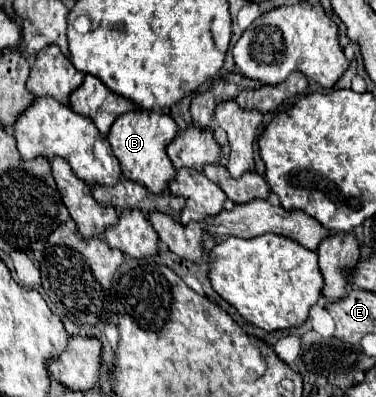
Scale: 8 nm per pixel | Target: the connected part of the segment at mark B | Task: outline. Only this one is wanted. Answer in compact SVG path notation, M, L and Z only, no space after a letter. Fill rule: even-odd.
M136 110L118 116L106 140L110 142L112 152L120 162L122 174L128 180L144 184L150 192L160 194L162 190L168 188L168 182L176 176L176 168L166 154L166 146L174 140L176 134L178 134L178 126L170 116L152 110Z

